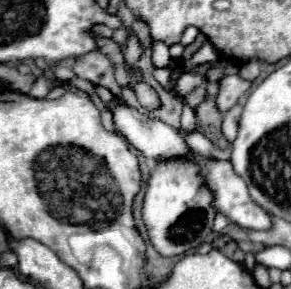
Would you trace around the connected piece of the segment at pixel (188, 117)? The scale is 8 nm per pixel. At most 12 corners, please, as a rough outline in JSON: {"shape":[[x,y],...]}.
{"shape":[[183,105],[181,127],[185,133],[197,131],[195,113]]}

